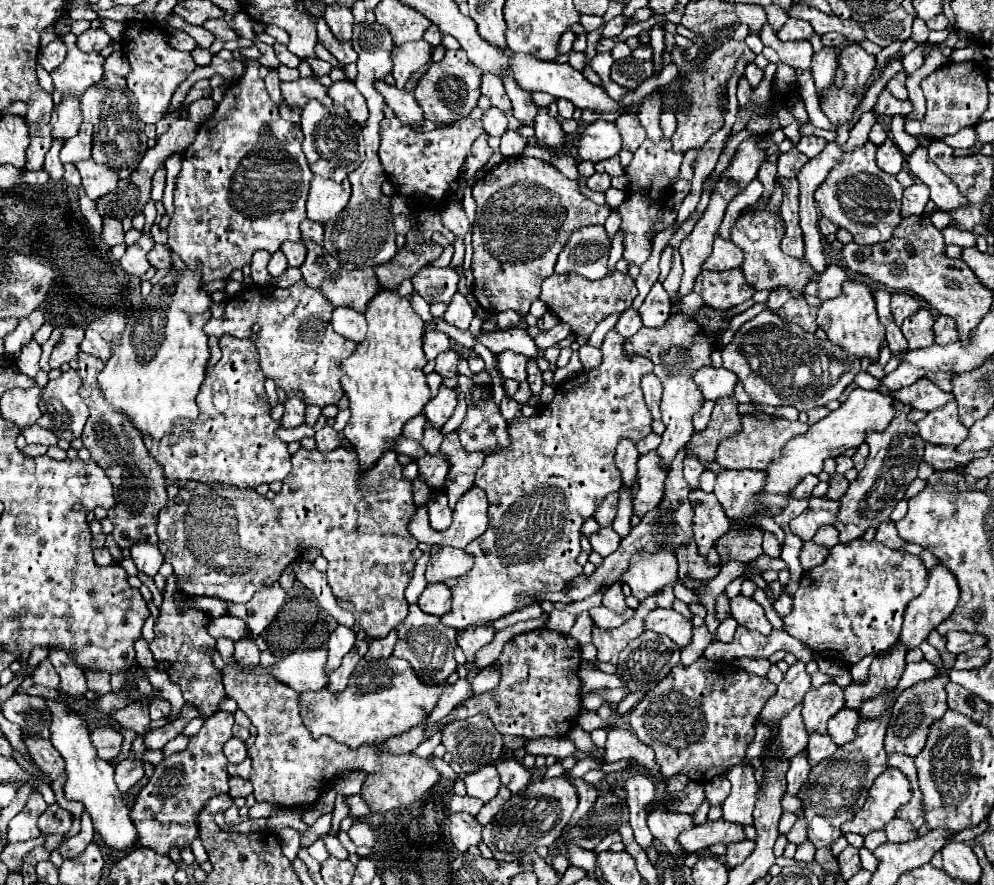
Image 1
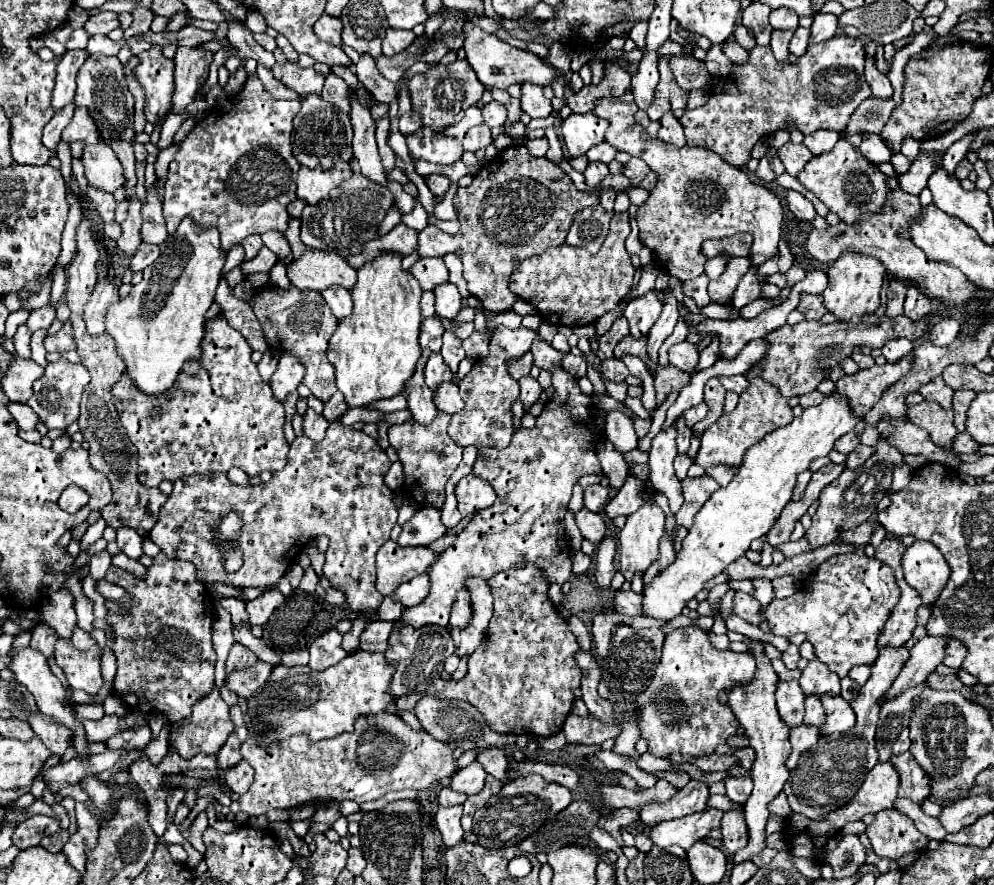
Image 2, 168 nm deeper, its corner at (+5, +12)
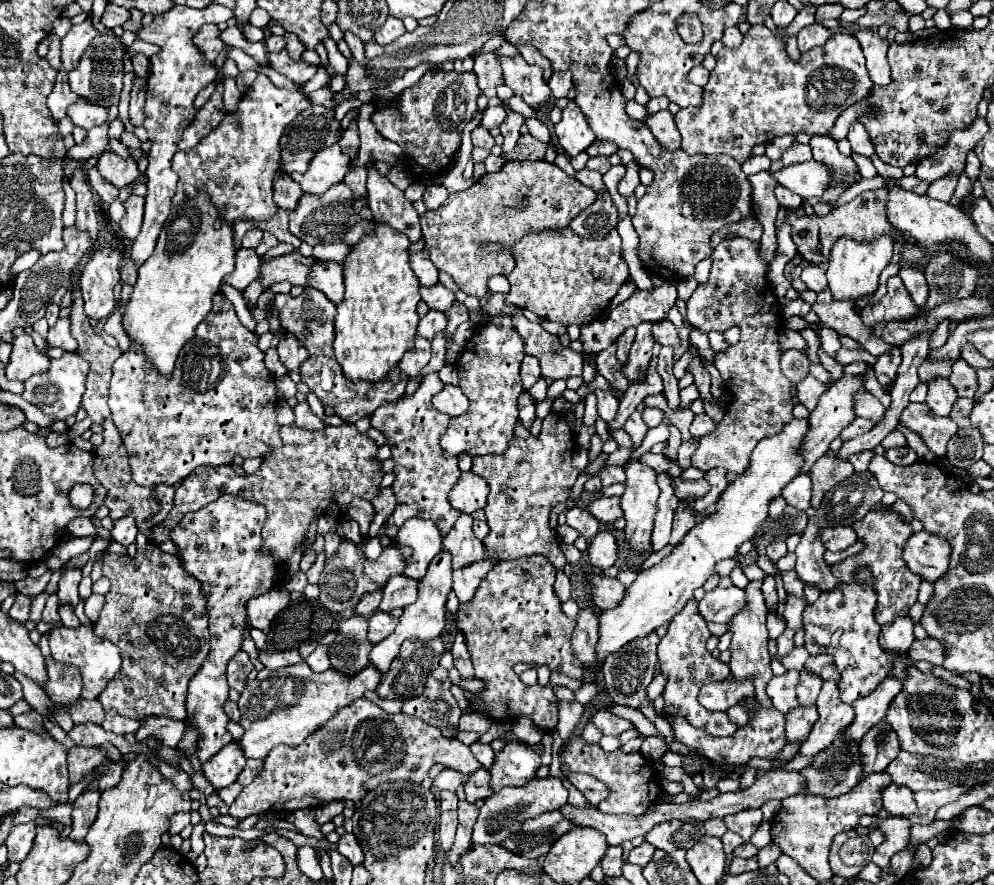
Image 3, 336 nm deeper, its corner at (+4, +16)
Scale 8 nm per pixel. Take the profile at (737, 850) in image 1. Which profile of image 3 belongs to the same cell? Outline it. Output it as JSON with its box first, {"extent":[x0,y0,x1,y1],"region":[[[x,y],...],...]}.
{"extent":[725,810,763,842],"region":[[[749,810],[749,812],[737,812],[733,816],[725,816],[725,826],[727,830],[739,834],[745,842],[749,842],[751,834],[757,830],[759,822],[763,820],[761,810]]]}

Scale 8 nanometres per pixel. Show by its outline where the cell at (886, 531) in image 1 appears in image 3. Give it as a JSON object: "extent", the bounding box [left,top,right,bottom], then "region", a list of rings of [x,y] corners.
{"extent":[821,526,857,550],"region":[[[831,526],[821,532],[821,542],[827,550],[845,550],[857,542],[857,534],[851,526]]]}

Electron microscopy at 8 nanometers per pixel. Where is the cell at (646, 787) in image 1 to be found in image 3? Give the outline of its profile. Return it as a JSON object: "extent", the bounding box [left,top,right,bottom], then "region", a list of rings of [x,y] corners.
{"extent":[629,842,655,866],"region":[[[643,842],[639,848],[633,848],[631,852],[629,852],[629,862],[631,864],[637,864],[637,866],[645,866],[649,860],[651,860],[651,856],[653,856],[653,852],[655,852],[655,846],[651,846],[649,842]]]}

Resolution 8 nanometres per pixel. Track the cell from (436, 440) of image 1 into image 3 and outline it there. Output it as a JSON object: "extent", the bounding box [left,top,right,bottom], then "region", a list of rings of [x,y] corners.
{"extent":[399,336,431,378],"region":[[[417,336],[413,352],[409,352],[409,356],[405,356],[401,360],[399,368],[401,368],[403,374],[407,374],[407,378],[415,378],[427,366],[429,358],[431,358],[431,342],[429,340],[421,340]]]}

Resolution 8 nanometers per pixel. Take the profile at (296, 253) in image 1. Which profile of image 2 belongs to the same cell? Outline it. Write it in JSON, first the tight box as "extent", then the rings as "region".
{"extent":[262,230,290,258],"region":[[[276,230],[264,232],[264,234],[262,234],[262,240],[264,240],[264,244],[266,244],[278,258],[284,258],[284,256],[290,254],[290,246],[288,246],[288,242],[284,240],[282,232],[276,232]]]}

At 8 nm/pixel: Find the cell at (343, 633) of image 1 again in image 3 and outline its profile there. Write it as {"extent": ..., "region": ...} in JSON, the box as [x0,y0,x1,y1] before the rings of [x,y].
{"extent":[305,644,331,672],"region":[[[325,644],[317,646],[315,652],[305,662],[309,664],[309,668],[313,672],[325,672],[325,670],[329,670],[331,668],[331,664],[329,664],[329,646],[325,646]]]}

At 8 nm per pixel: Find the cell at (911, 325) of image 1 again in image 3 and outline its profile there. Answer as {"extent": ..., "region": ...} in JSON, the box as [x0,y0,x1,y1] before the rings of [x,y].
{"extent":[899,268,929,308],"region":[[[901,268],[899,270],[899,276],[901,276],[905,288],[909,290],[913,302],[919,308],[925,306],[925,302],[929,298],[929,286],[927,286],[927,280],[925,280],[923,272],[919,268]]]}

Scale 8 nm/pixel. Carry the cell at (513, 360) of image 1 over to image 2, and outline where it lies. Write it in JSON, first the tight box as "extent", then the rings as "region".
{"extent":[510,352,532,380],"region":[[[528,352],[528,354],[522,356],[518,362],[510,364],[510,376],[512,376],[514,380],[520,380],[520,378],[524,378],[524,376],[530,374],[530,368],[532,368],[532,354]]]}

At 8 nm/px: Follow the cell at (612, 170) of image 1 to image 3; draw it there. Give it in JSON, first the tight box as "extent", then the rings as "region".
{"extent":[585,140,617,156],"region":[[[595,140],[585,152],[589,156],[611,156],[611,154],[617,152],[617,146],[613,142],[599,142],[599,140]]]}

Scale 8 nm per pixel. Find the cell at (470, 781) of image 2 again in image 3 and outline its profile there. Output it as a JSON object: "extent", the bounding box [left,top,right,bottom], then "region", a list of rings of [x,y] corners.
{"extent":[433,770,469,790],"region":[[[443,770],[435,780],[433,784],[439,788],[439,790],[457,790],[459,786],[465,786],[469,780],[469,774],[463,774],[463,772],[457,772],[457,770]]]}

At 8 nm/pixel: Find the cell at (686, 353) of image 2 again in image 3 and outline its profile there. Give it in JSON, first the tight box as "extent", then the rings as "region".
{"extent":[653,320,681,350],"region":[[[663,320],[663,322],[653,326],[653,338],[657,342],[661,342],[663,346],[671,346],[675,350],[681,348],[681,338],[677,336],[677,328],[669,320]]]}

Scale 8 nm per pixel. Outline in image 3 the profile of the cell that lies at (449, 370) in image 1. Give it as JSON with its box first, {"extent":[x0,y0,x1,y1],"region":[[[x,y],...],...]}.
{"extent":[371,372,461,538],"region":[[[431,372],[423,378],[417,392],[413,396],[405,398],[407,402],[401,402],[401,398],[399,398],[397,402],[381,404],[371,416],[371,426],[381,430],[385,434],[385,438],[389,440],[391,456],[395,462],[393,490],[395,490],[395,498],[397,498],[397,508],[387,518],[387,536],[389,538],[393,538],[393,534],[391,534],[393,524],[399,528],[405,520],[409,520],[413,516],[433,520],[437,526],[441,526],[443,536],[451,530],[451,526],[459,518],[459,512],[449,504],[449,492],[457,484],[461,470],[457,464],[457,456],[445,456],[443,448],[439,446],[439,438],[441,438],[441,434],[447,432],[451,416],[435,410],[431,404],[431,398],[437,392],[441,392],[443,386],[445,384],[441,382],[439,374]]]}

